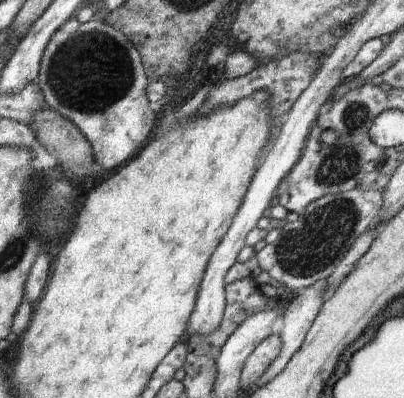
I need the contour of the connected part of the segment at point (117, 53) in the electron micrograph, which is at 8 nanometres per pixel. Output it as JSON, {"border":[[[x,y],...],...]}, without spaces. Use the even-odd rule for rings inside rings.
{"border":[[[72,17],[50,37],[41,59],[38,79],[43,99],[48,107],[74,125],[86,136],[92,147],[94,161],[101,169],[113,171],[124,165],[152,138],[156,115],[149,107],[146,97],[148,79],[142,66],[140,52],[130,43],[123,33],[106,22],[95,21],[80,23]]]}

